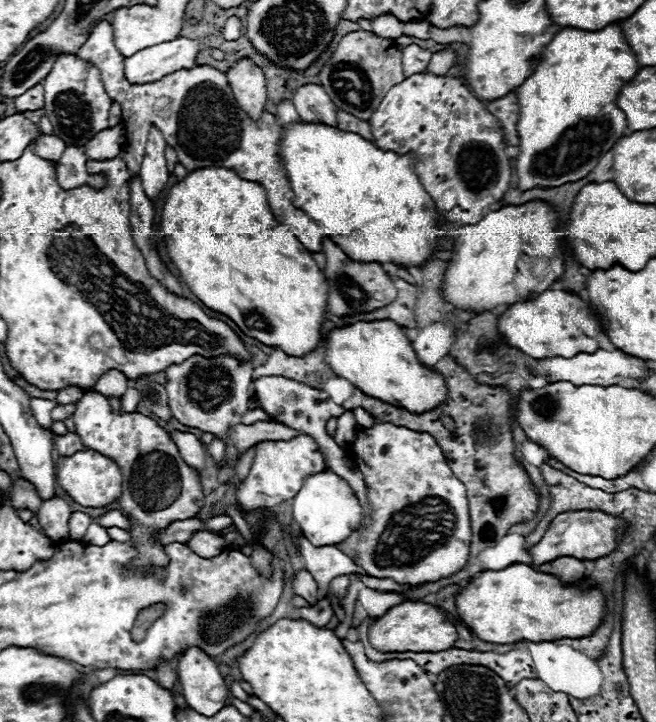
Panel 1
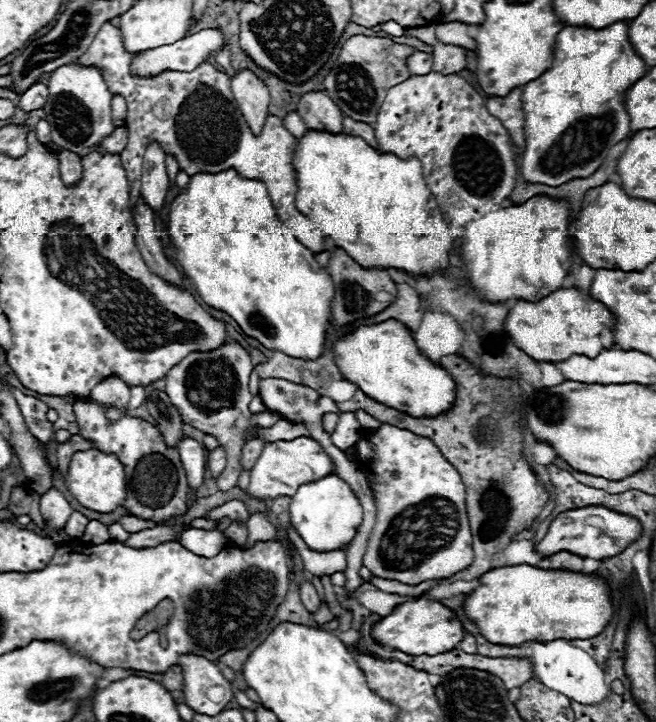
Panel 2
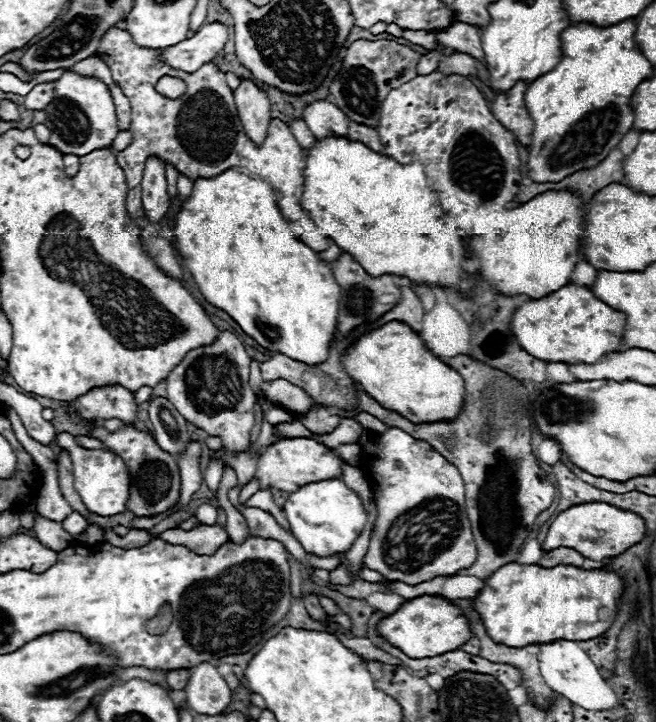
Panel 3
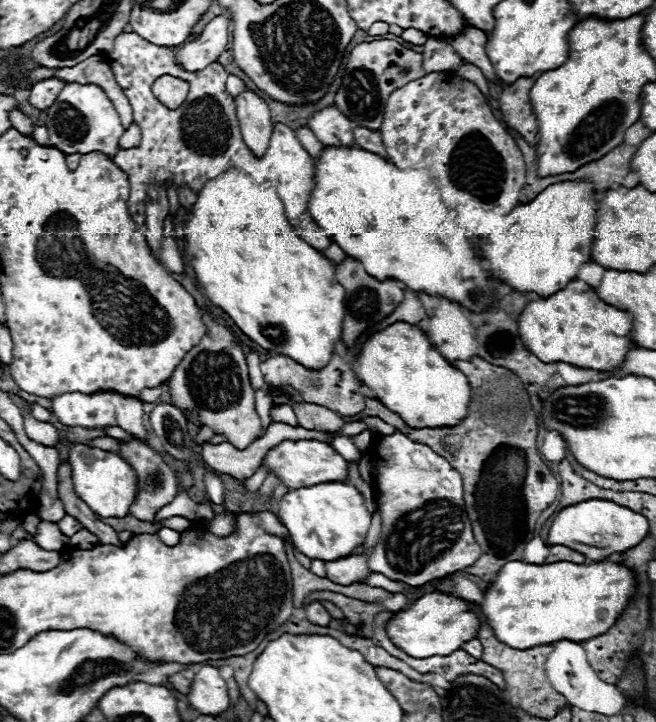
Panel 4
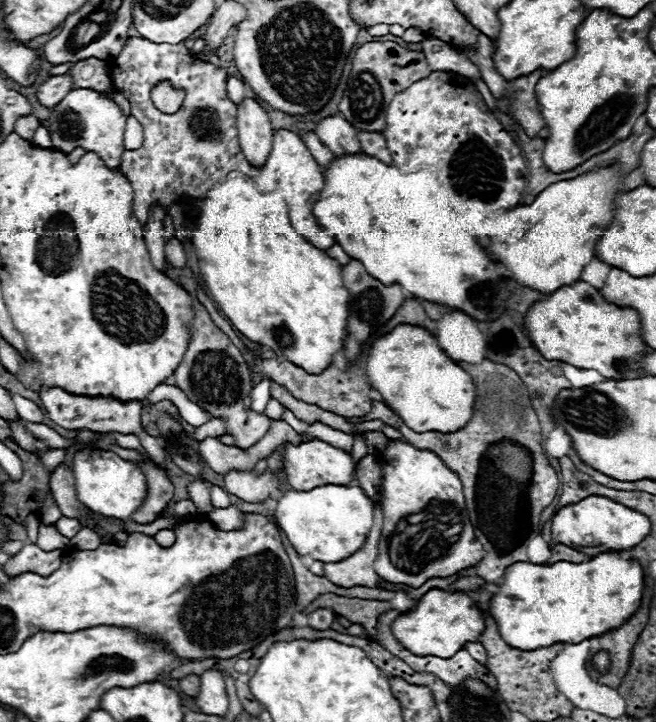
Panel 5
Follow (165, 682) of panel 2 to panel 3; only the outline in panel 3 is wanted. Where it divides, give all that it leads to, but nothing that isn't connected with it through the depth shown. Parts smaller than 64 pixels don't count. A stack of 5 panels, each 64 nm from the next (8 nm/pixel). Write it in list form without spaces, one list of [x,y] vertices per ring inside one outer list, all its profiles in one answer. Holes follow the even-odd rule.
[[[170,670],[166,674],[166,684],[170,690],[184,690],[190,680],[190,674],[184,674],[184,670]]]

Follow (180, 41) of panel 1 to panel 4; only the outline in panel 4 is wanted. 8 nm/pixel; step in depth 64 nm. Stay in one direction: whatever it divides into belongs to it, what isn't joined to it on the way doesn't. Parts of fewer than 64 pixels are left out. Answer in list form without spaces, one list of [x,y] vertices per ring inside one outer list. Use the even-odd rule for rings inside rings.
[[[224,10],[220,16],[212,18],[198,36],[198,40],[184,44],[184,48],[178,54],[178,62],[182,62],[182,66],[190,72],[216,62],[220,52],[228,44],[230,22],[232,22],[230,10]]]

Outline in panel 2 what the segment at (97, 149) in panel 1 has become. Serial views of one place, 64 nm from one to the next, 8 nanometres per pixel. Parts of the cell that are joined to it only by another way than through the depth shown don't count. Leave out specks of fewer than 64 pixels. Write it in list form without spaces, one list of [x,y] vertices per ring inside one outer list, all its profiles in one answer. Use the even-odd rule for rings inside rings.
[[[116,128],[114,134],[110,134],[110,138],[106,138],[100,144],[100,148],[110,152],[110,154],[118,154],[126,148],[126,144],[128,144],[128,130],[126,128]]]

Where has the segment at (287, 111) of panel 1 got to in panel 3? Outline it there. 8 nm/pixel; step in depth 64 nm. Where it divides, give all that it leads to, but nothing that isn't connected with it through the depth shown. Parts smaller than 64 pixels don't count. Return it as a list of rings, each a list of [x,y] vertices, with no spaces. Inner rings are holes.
[[[302,120],[292,122],[292,124],[290,124],[290,130],[292,130],[294,138],[298,140],[298,144],[300,144],[302,148],[312,148],[312,146],[314,146],[316,138],[314,138],[314,134],[308,130],[308,126],[306,126]]]

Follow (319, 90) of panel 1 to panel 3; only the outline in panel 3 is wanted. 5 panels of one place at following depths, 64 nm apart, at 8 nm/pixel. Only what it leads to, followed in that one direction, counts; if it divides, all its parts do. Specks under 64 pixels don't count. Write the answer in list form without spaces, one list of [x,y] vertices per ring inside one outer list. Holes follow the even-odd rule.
[[[322,100],[314,102],[304,110],[304,122],[312,130],[312,134],[322,138],[348,138],[348,124],[350,120],[336,104]]]

